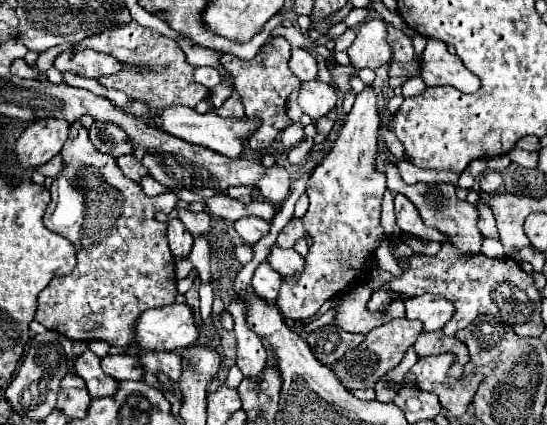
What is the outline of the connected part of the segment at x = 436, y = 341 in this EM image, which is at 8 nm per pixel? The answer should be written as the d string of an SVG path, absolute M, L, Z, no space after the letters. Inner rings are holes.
M442 330L440 332L424 332L416 340L414 348L416 348L418 356L434 356L434 354L444 354L444 352L454 354L456 362L448 370L448 376L452 376L452 378L460 378L462 368L468 362L468 348L460 340L442 334Z

